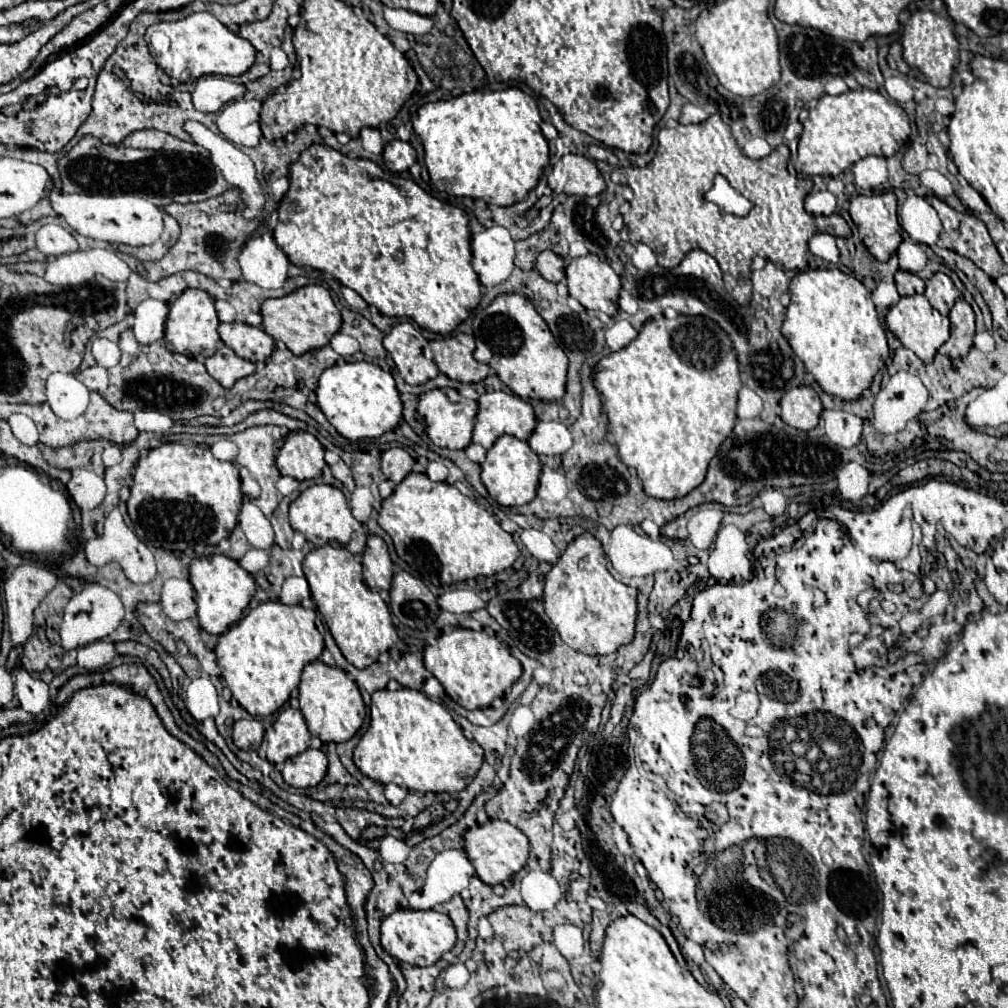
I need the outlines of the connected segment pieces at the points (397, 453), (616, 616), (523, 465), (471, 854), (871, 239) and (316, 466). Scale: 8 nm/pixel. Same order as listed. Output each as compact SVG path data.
M393 447L381 455L383 475L391 479L395 485L401 483L405 475L411 473L411 465L413 465L413 457L401 447Z
M581 535L559 557L545 577L545 613L555 623L561 639L587 655L609 655L635 635L637 589L617 581L607 571L601 543L593 535Z
M503 435L495 441L495 445L487 451L487 459L481 465L481 481L487 489L487 493L505 507L515 507L515 505L525 505L535 499L537 483L539 483L539 473L541 473L541 461L539 457L527 447L525 441L515 439L511 435Z
M491 819L485 825L469 829L463 839L465 839L465 853L469 861L473 863L477 877L491 887L511 879L517 871L525 867L529 859L527 837L517 827L511 827L511 823L503 823L499 819Z
M883 193L883 195L873 195L873 197L857 195L851 199L849 215L853 223L857 225L861 241L865 243L865 247L877 261L887 261L897 251L901 243L901 227L897 221L897 199L893 193Z
M307 431L289 433L285 437L285 443L277 453L277 469L281 475L289 475L297 481L315 479L321 475L323 467L323 447L317 437Z

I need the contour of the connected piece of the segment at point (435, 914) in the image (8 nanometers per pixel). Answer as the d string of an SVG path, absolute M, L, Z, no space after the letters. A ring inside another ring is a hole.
M397 909L387 919L383 919L381 927L381 945L383 949L395 957L397 961L411 963L417 967L425 967L437 963L443 953L451 951L457 943L453 921L439 911L415 911L415 909Z

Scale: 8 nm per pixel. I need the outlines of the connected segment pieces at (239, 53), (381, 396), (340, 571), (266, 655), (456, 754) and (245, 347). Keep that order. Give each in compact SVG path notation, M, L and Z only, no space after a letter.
M191 13L173 23L155 23L147 29L145 41L155 63L181 83L197 81L203 75L243 75L255 61L255 47L243 37L231 33L211 13Z
M367 361L327 367L319 377L315 395L317 407L323 411L327 421L337 429L339 435L351 441L381 437L383 433L393 431L403 413L403 403L399 399L393 375Z
M323 545L303 559L305 579L309 581L313 601L323 615L331 635L335 637L345 659L357 669L369 667L383 651L399 641L389 609L381 595L363 583L361 561L341 545Z
M267 601L249 611L219 637L215 655L221 677L251 717L273 715L281 709L289 701L291 691L299 685L303 667L319 659L325 643L316 627L316 620L317 614L313 609Z
M399 689L399 691L375 691L371 701L371 723L361 741L355 747L353 755L355 765L361 769L363 775L379 781L383 785L395 783L409 791L419 793L459 793L463 791L483 763L483 749L475 741L467 741L461 727L453 721L453 717L445 711L443 705L427 699L421 691Z
M239 321L221 323L219 335L229 349L251 363L265 361L275 347L275 339L271 339L271 335L267 335L261 327L251 327Z

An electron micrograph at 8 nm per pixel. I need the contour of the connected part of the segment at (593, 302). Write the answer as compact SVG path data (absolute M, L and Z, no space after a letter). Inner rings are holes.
M593 253L571 259L565 273L569 295L575 297L585 309L601 311L609 317L619 313L617 301L621 279L605 259L599 259Z

